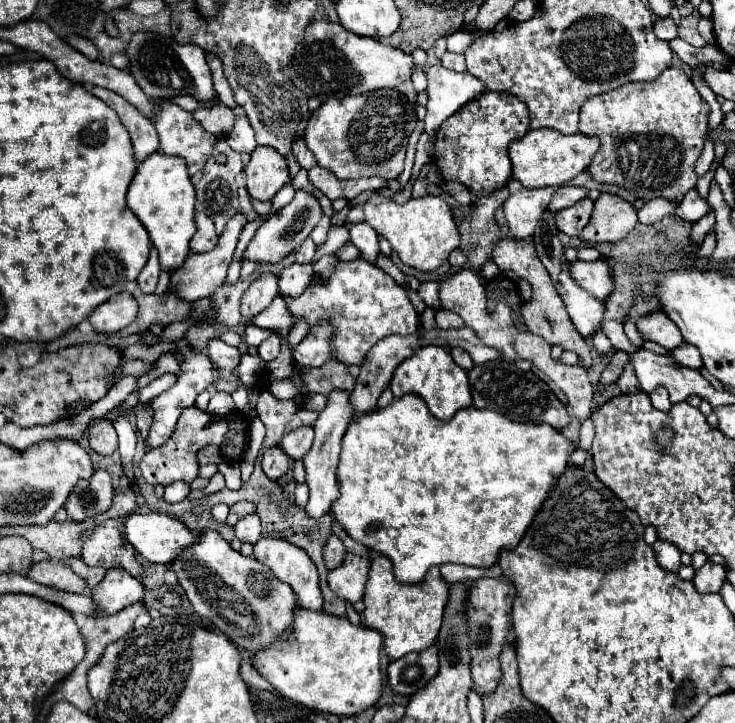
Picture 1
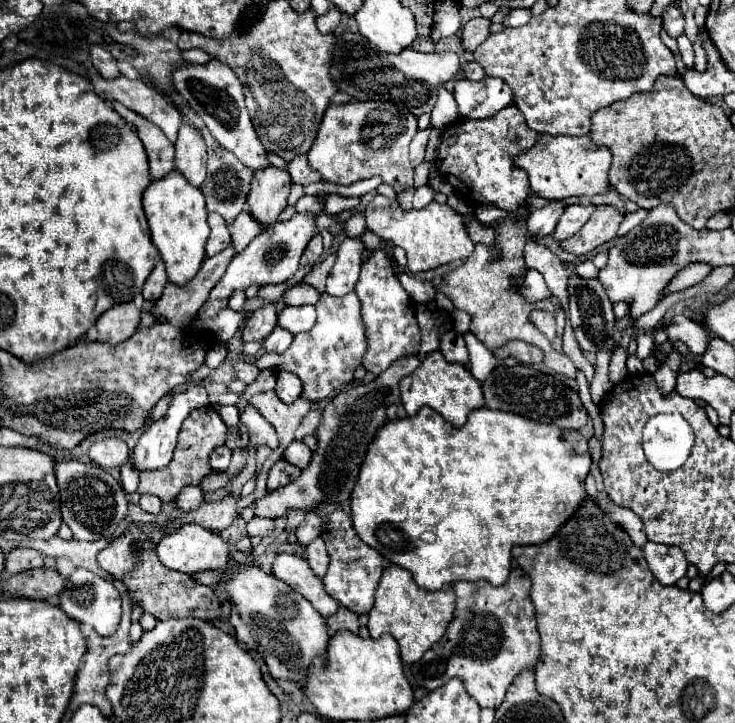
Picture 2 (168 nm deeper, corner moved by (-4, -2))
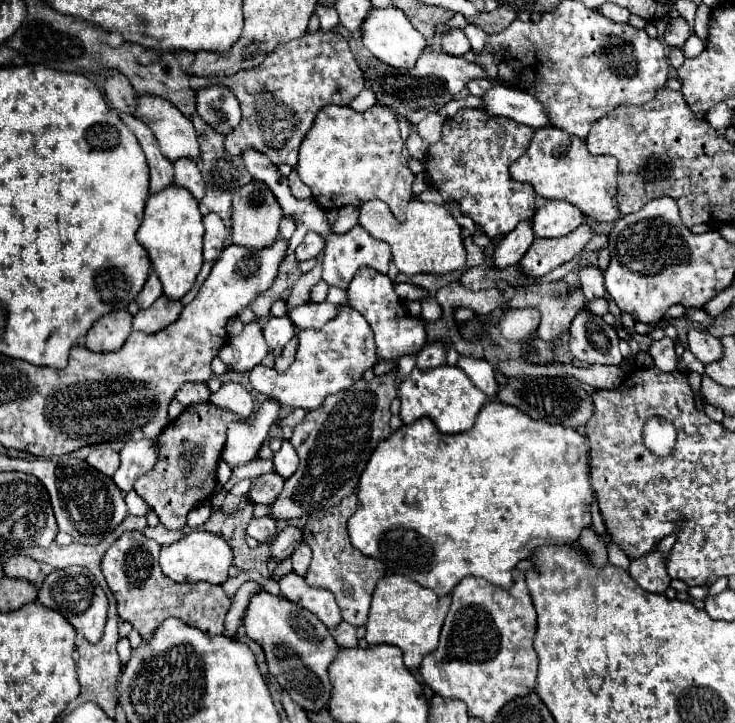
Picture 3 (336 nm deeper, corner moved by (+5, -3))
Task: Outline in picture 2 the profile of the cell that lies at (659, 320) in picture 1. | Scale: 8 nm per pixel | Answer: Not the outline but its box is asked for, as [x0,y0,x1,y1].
[666,316,708,356]

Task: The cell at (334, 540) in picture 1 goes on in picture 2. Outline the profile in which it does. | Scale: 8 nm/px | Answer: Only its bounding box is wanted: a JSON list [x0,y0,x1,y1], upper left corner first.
[306,538,330,578]

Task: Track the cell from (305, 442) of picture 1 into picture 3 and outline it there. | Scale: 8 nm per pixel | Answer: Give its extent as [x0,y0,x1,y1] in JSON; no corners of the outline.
[273,441,299,479]

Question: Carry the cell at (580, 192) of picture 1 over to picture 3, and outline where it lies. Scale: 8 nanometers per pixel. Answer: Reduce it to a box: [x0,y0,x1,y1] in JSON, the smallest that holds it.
[493,221,535,269]

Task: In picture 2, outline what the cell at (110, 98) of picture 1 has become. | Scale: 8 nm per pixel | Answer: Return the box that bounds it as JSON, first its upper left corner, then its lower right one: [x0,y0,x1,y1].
[110,102,174,180]

